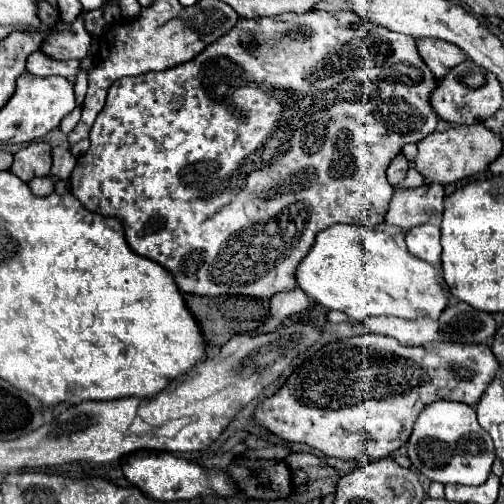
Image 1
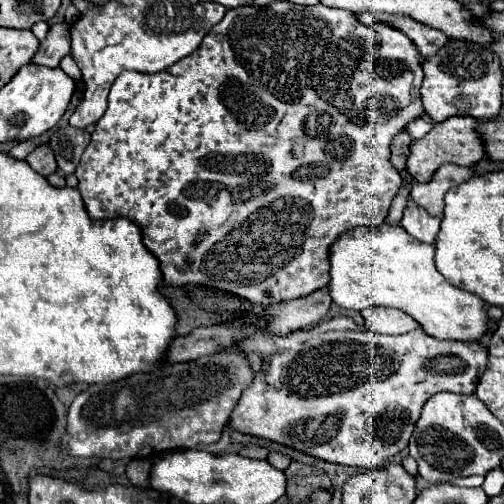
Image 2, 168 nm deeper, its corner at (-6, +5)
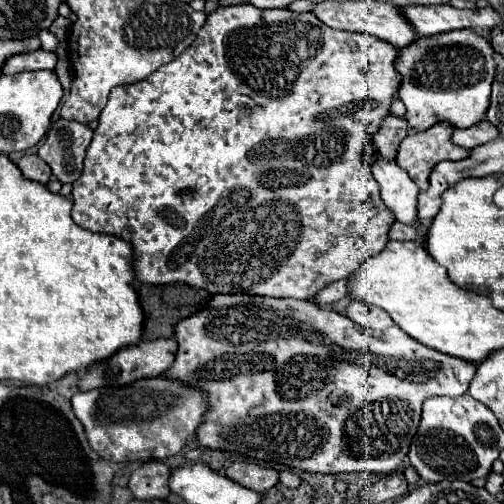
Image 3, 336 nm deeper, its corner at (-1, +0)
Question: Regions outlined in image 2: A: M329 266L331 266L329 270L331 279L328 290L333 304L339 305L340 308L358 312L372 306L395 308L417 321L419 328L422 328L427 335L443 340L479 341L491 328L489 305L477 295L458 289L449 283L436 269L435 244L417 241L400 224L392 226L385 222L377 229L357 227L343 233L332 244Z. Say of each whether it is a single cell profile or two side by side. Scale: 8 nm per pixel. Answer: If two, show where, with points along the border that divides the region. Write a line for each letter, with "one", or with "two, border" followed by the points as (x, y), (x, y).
A: one

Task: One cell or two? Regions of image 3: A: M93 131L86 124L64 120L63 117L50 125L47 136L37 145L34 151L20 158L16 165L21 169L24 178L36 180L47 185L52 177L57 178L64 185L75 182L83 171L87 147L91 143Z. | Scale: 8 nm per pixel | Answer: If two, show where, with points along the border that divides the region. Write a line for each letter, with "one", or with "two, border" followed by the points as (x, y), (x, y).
A: two, border (34, 151), (50, 168), (52, 176)

